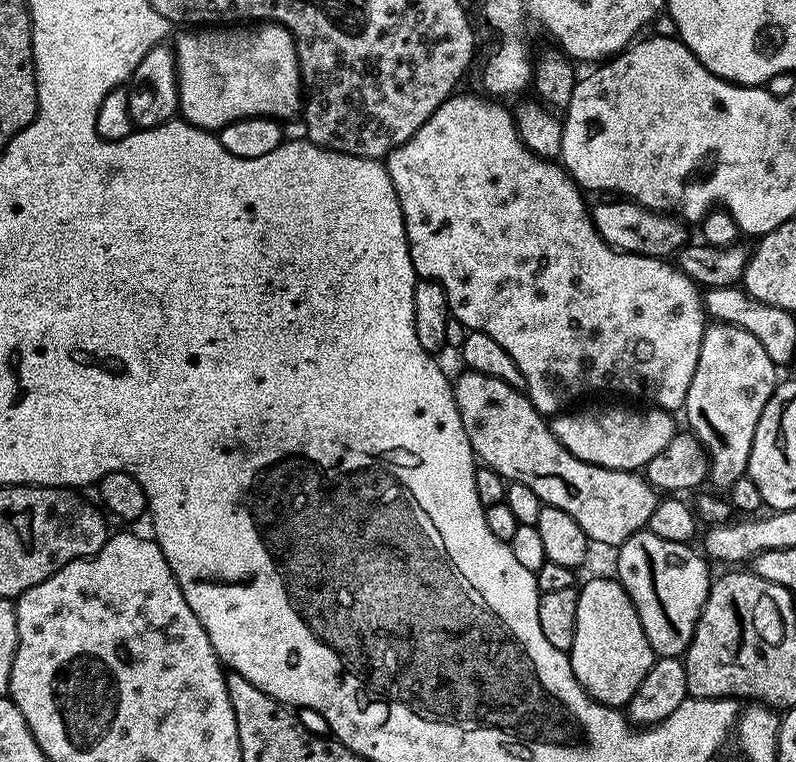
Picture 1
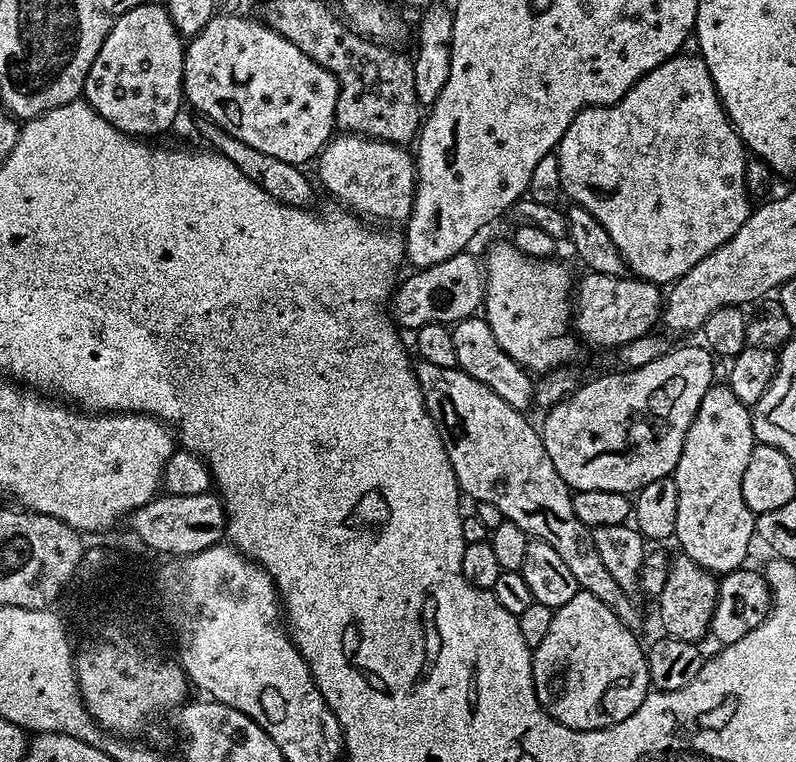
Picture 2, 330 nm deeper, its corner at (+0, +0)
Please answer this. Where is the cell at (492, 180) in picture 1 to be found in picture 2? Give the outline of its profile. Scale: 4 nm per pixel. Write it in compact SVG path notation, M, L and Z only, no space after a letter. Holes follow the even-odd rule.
M510 242L504 244L496 244L488 252L488 261L483 261L484 278L484 298L482 305L483 319L487 320L490 330L494 330L494 338L498 338L498 346L502 346L502 350L506 350L506 354L510 354L510 358L514 358L514 362L518 362L523 368L528 369L533 374L543 374L550 372L554 368L563 368L571 365L571 360L576 356L576 344L578 340L570 331L570 325L574 320L574 276L572 280L572 272L564 264L559 264L559 259L549 258L546 260L536 260L533 256L522 254Z

